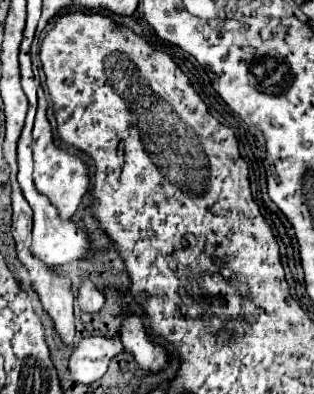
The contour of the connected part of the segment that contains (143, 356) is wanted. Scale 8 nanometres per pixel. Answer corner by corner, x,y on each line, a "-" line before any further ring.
138,317
124,319
122,343
124,343
124,349
134,355
134,359
144,371
160,371
168,359
168,353
162,347
150,343
142,327
142,321

